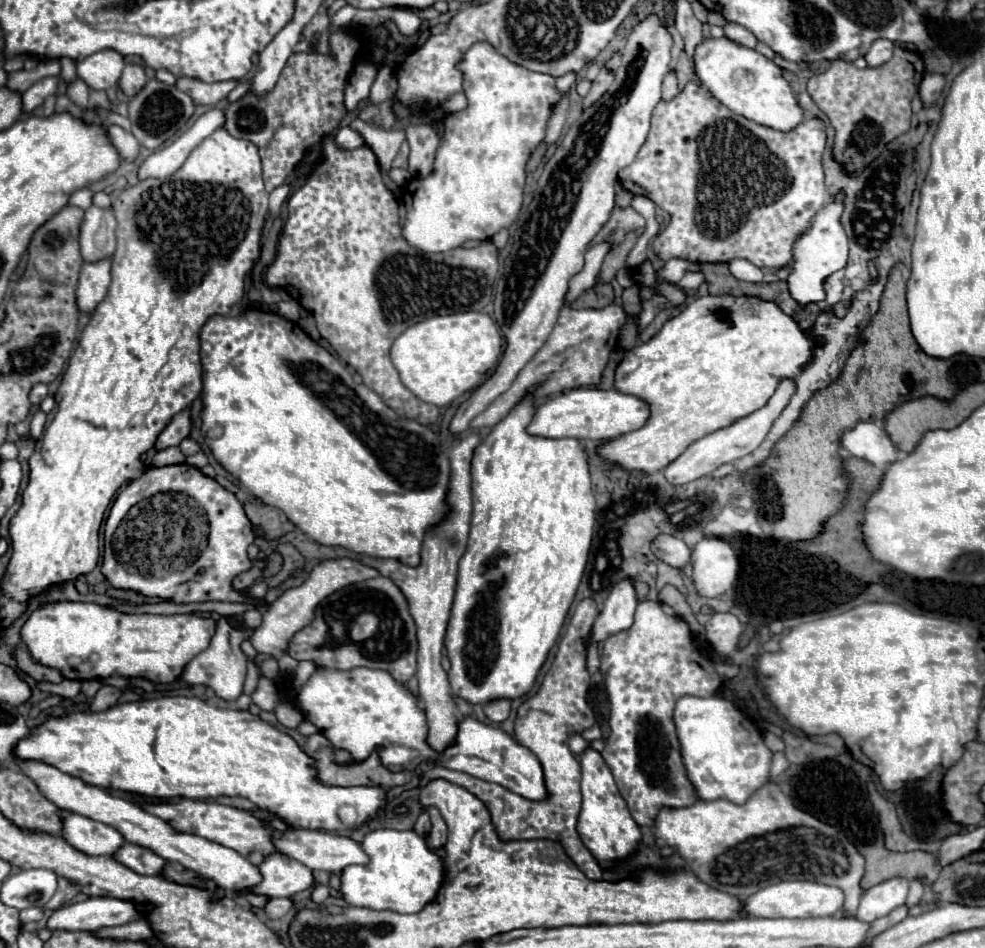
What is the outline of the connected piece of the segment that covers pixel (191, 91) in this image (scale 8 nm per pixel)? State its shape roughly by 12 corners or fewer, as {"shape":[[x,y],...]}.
{"shape":[[179,78],[177,88],[195,104],[215,106],[237,82]]}

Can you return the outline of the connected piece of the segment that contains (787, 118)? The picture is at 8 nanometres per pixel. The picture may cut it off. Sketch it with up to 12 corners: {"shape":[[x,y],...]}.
{"shape":[[723,38],[695,74],[723,106],[789,132],[805,116],[763,54]]}

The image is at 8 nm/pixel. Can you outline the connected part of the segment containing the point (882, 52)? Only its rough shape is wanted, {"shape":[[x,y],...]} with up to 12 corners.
{"shape":[[875,40],[865,54],[867,66],[877,68],[893,56],[891,40]]}

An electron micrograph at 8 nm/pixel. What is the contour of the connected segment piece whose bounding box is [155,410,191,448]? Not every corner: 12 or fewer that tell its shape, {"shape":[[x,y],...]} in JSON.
{"shape":[[189,410],[159,434],[155,448],[177,446],[191,432]]}

